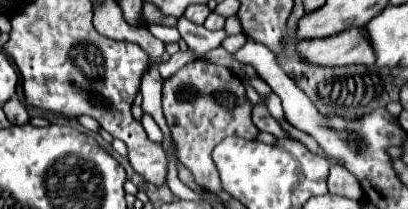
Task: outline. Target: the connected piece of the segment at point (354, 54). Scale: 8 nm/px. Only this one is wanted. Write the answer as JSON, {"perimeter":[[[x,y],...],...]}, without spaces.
{"perimeter":[[[365,27],[349,29],[345,33],[337,33],[333,37],[323,39],[309,39],[299,43],[299,53],[305,61],[313,65],[373,65],[375,53],[369,47],[369,37]]]}

